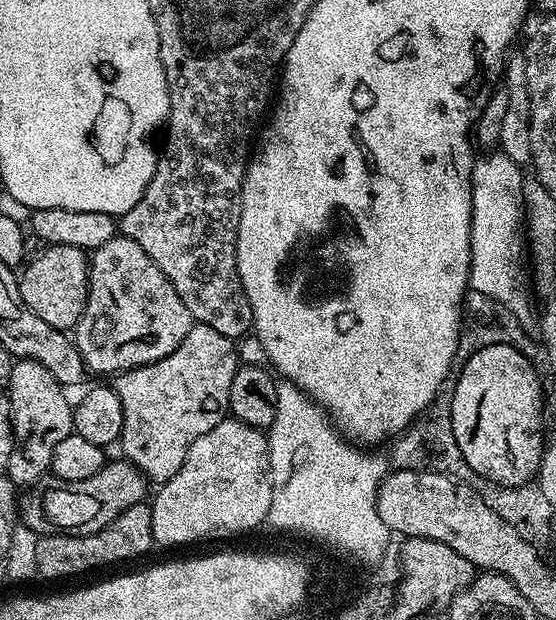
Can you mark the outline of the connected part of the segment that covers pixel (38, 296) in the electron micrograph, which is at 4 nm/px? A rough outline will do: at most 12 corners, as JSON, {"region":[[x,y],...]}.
{"region":[[47,245],[19,273],[26,306],[75,329],[88,301],[89,253]]}

